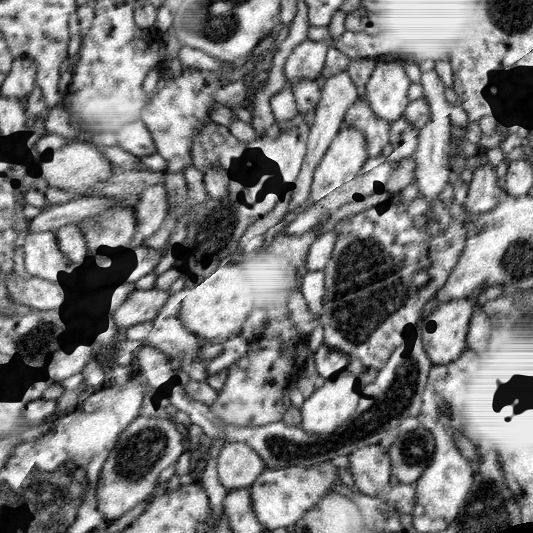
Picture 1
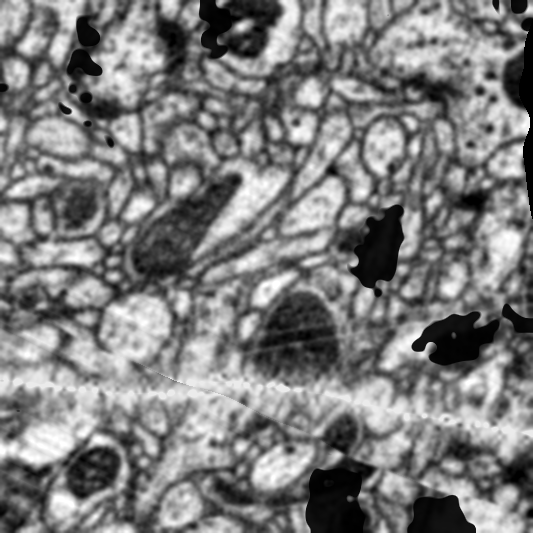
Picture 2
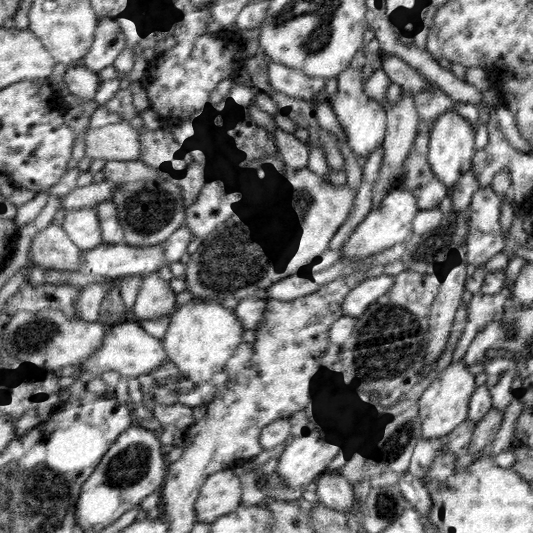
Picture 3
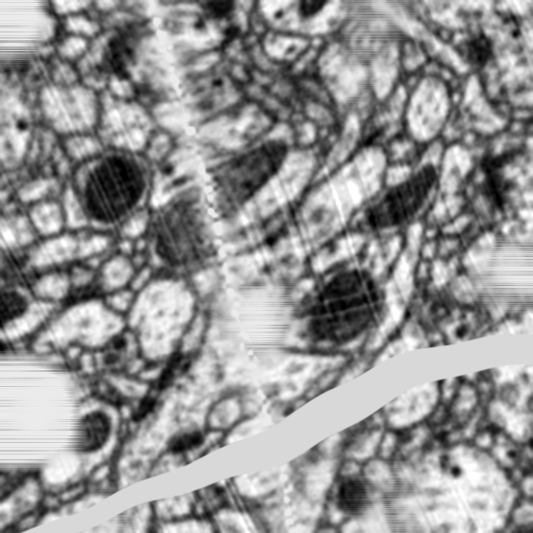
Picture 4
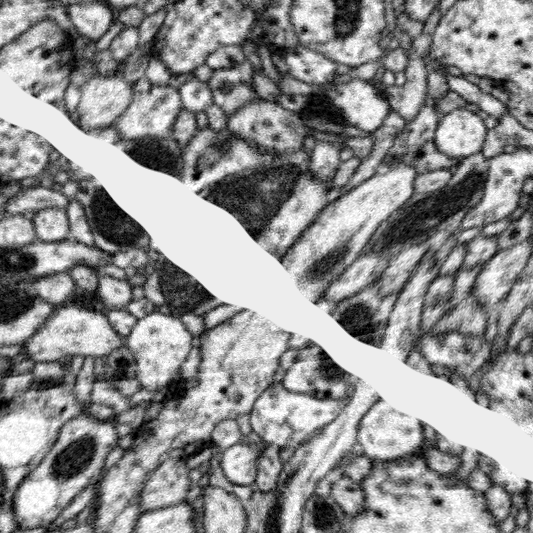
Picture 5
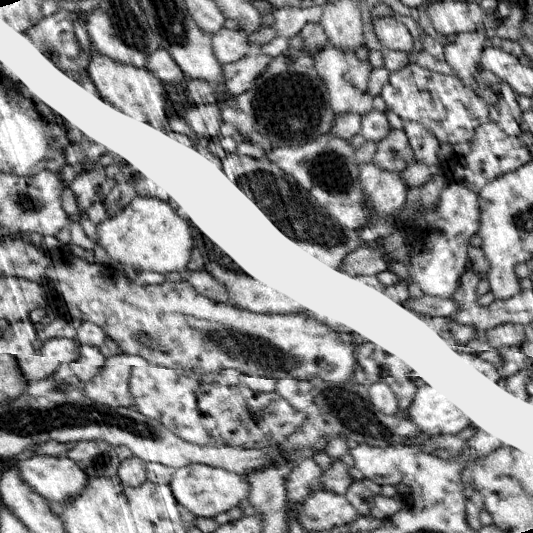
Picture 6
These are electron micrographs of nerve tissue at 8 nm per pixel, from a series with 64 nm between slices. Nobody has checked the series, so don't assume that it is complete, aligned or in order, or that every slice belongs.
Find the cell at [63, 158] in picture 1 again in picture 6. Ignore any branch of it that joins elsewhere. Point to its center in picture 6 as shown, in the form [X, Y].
[341, 23]

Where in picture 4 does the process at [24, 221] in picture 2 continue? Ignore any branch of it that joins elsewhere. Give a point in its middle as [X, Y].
[48, 217]

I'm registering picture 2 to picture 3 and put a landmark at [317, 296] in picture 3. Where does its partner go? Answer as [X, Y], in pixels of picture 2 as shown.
[233, 284]

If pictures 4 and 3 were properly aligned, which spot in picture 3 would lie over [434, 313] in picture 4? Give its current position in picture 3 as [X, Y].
[476, 353]

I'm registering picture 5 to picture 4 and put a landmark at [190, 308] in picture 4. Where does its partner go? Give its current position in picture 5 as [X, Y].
[190, 343]

